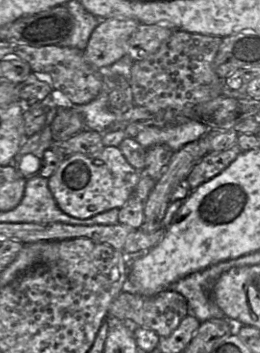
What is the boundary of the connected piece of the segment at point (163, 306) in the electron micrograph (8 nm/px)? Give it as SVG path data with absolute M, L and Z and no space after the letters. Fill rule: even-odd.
M165 290L148 297L123 291L112 302L107 318L117 318L168 337L187 314L187 301L177 292Z

